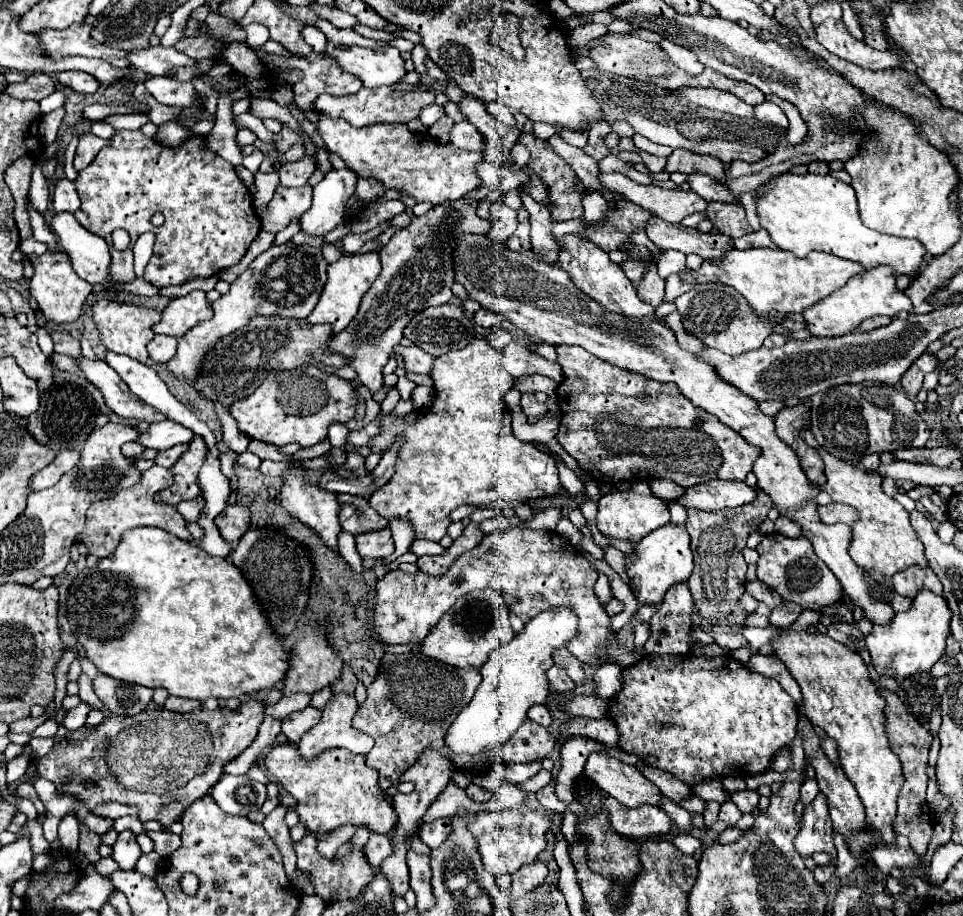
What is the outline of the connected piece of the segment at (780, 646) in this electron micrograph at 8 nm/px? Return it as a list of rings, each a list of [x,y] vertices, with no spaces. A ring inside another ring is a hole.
[[[781,634],[773,640],[771,646],[775,656],[789,668],[801,686],[805,702],[803,712],[815,726],[823,728],[825,734],[835,740],[839,764],[847,778],[853,782],[865,806],[867,830],[863,836],[853,836],[845,844],[855,858],[863,860],[867,872],[865,882],[875,882],[875,872],[871,870],[875,864],[871,862],[867,850],[877,842],[895,842],[893,822],[897,818],[897,796],[905,780],[901,762],[889,748],[889,738],[885,734],[885,698],[879,696],[877,686],[871,682],[863,658],[825,634]]]

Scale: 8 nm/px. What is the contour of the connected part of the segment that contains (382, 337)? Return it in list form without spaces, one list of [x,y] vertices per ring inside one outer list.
[[[467,198],[439,204],[425,216],[415,216],[409,226],[395,232],[389,244],[379,250],[383,264],[379,278],[363,296],[355,320],[343,332],[335,334],[333,344],[329,344],[333,352],[353,356],[351,366],[355,368],[359,382],[365,384],[371,394],[383,386],[381,370],[387,364],[393,346],[397,346],[403,338],[403,330],[411,318],[429,306],[441,306],[453,298],[451,284],[455,282],[455,276],[451,254],[457,236],[469,232],[487,234],[491,228],[487,220],[475,214],[475,210],[477,202]]]

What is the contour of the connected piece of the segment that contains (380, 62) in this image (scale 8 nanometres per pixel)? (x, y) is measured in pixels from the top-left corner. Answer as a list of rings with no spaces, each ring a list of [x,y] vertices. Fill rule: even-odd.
[[[327,46],[327,54],[337,58],[337,62],[347,70],[357,74],[367,88],[393,86],[399,82],[405,72],[405,60],[399,50],[393,46],[387,48],[361,48],[361,46]]]

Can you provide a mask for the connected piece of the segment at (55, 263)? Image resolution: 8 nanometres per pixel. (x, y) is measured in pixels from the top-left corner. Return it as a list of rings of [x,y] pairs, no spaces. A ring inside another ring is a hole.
[[[47,252],[43,256],[29,256],[29,260],[33,262],[33,268],[35,268],[35,276],[29,282],[31,296],[37,300],[43,316],[57,324],[75,322],[83,312],[83,304],[85,304],[87,296],[93,292],[93,286],[85,284],[85,280],[81,280],[73,272],[69,256],[65,256],[63,252],[57,252],[57,254]]]

